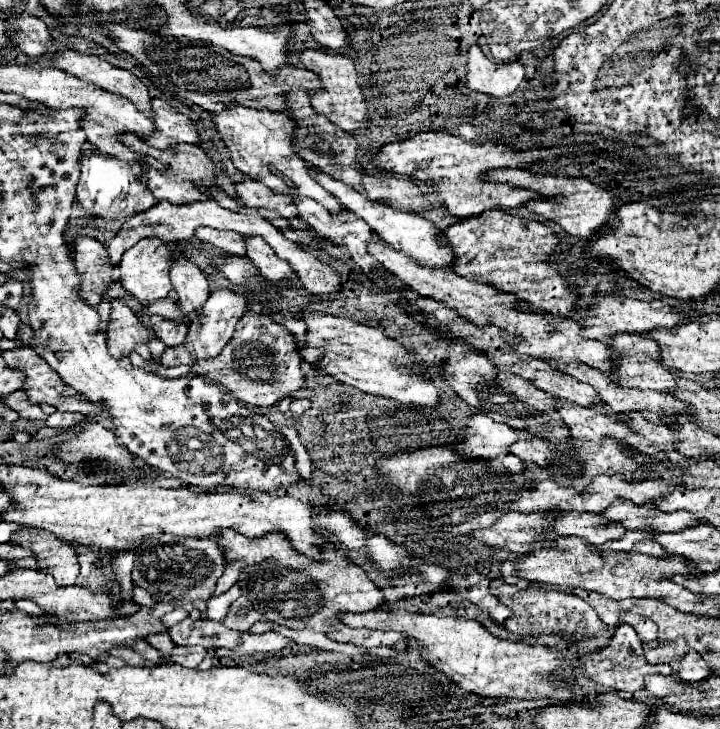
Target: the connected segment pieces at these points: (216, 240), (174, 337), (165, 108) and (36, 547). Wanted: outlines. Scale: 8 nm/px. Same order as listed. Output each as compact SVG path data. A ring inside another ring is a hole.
M199 227L197 233L195 233L195 237L199 241L215 245L223 253L245 255L245 237L237 235L235 231L217 231L213 227Z
M149 317L149 327L155 331L155 335L167 345L167 347L173 347L173 345L181 345L185 341L185 335L187 335L187 325L185 323L173 323L169 319L163 319L163 317Z
M153 99L151 101L155 115L155 133L145 139L149 145L157 149L165 149L173 143L193 143L199 145L199 133L197 133L197 123L179 113L175 107L171 107L163 99Z
M41 529L19 531L11 537L11 541L31 549L39 559L39 569L53 573L63 585L75 583L79 575L79 563L73 545Z

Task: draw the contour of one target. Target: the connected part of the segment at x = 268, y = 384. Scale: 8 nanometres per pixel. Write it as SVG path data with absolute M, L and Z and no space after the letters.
M247 311L239 319L233 339L225 345L221 355L209 363L209 369L209 373L201 373L199 369L197 373L209 377L219 387L225 387L225 391L229 391L239 403L255 407L269 407L283 397L293 397L293 393L305 383L295 335L283 325L269 321L267 315L255 311Z

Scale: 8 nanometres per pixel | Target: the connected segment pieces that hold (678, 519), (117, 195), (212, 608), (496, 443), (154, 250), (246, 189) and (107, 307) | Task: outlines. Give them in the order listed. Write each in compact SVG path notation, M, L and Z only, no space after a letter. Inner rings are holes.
M617 499L613 501L603 513L605 519L609 521L621 521L629 529L657 529L657 531L673 531L679 533L683 529L701 525L697 517L693 517L687 511L673 511L673 513L663 513L657 507L647 507L647 505L635 505L627 499Z
M87 151L81 155L81 179L77 185L77 201L93 217L99 217L105 221L133 217L135 213L141 213L157 203L157 199L153 199L153 193L151 193L151 203L141 205L141 199L145 193L147 193L145 171L139 163L127 163L127 161L119 163L119 159L101 155L99 151L93 151L93 153Z
M235 583L229 591L217 595L217 597L211 597L211 599L207 601L207 617L213 619L213 621L223 621L225 613L229 611L229 605L231 605L237 597L241 597L241 595L243 595L243 589L241 589L241 585Z
M473 415L469 419L469 429L461 435L467 439L459 453L469 457L483 457L487 461L497 461L497 457L507 455L509 447L519 439L517 431L505 423L495 423L487 415Z
M141 239L137 245L133 245L129 251L125 251L119 269L121 269L121 281L125 285L125 291L133 297L137 297L143 305L149 301L165 299L167 293L173 289L169 281L169 259L173 253L181 253L179 249L171 249L161 239Z
M245 179L237 183L237 195L241 203L245 203L245 207L253 207L253 209L267 209L267 211L283 213L285 209L295 207L291 197L276 194L269 187L253 179Z
M105 297L103 303L101 303L101 309L99 309L99 319L101 319L101 323L99 323L99 333L105 333L107 327L109 327L109 319L111 319L111 303L113 303L113 301L115 301L115 299Z

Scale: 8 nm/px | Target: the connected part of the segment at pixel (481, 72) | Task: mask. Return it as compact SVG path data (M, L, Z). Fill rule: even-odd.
M479 45L469 49L467 61L467 85L473 91L481 91L493 97L511 95L525 77L525 67L519 61L493 63L489 61Z

